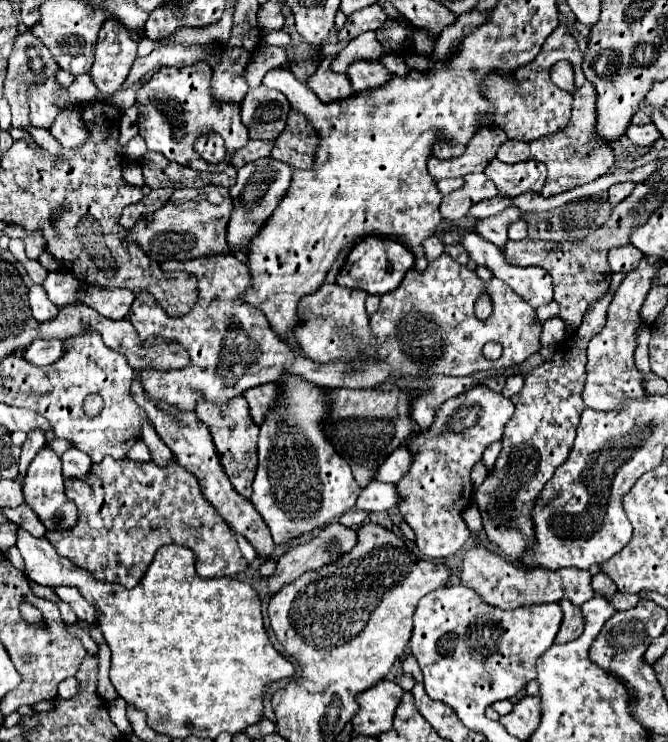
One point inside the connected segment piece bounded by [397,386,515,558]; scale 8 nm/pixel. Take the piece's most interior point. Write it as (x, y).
(437, 489)

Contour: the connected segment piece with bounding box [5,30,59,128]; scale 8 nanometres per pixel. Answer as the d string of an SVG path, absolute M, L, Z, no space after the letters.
M29 30L21 32L15 38L15 46L13 46L13 52L9 58L9 68L7 68L7 80L5 80L5 98L9 100L9 106L13 112L13 128L29 126L29 106L25 100L27 84L37 84L37 82L43 82L45 78L53 78L57 74L57 68L59 66L53 60L47 46L43 46L43 42L39 42L39 38L35 38Z

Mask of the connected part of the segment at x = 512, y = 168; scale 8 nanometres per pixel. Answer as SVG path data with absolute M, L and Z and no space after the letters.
M493 158L491 164L485 168L485 174L495 182L497 190L505 198L515 198L529 190L539 194L547 178L547 168L543 166L543 162L535 160L503 164L497 158Z

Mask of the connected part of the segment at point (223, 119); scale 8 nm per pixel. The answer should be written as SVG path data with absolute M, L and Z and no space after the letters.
M207 62L159 68L151 80L137 90L137 104L141 114L139 134L149 150L161 152L169 162L191 166L193 170L211 170L211 166L193 150L195 138L209 130L225 140L227 156L249 142L247 128L239 118L239 104L215 106L215 100L211 98L211 66L207 66Z

